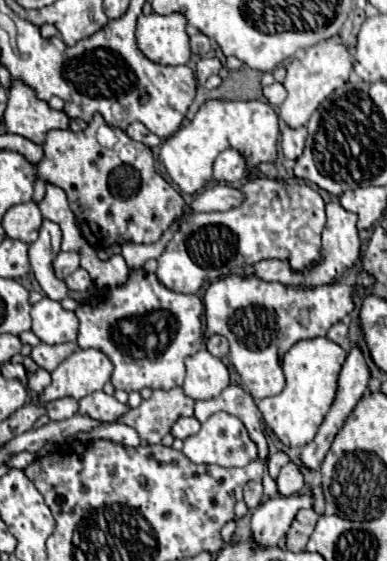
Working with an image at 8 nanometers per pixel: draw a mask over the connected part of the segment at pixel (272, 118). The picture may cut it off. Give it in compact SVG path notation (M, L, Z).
M206 101L186 127L162 143L160 161L170 179L184 193L192 195L212 180L213 162L226 147L242 147L242 151L250 151L254 159L276 161L278 135L278 115L264 101Z

